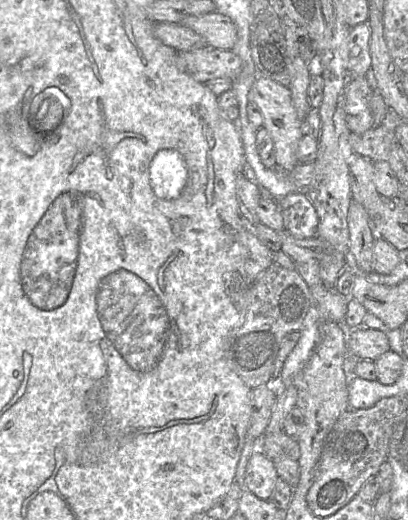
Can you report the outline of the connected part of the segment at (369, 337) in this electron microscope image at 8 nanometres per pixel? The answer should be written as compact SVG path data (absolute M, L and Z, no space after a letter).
M361 326L348 330L347 351L360 359L375 361L390 351L390 344L383 332Z

